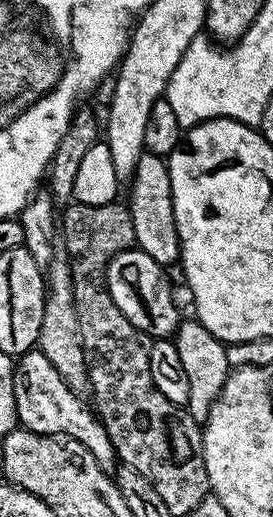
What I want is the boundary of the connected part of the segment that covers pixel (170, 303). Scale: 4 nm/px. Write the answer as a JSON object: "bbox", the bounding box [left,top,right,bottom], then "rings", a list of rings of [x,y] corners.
{"bbox":[104,249,180,339],"rings":[[[131,249],[113,255],[106,264],[104,290],[119,311],[141,334],[155,339],[170,339],[178,330],[180,314],[174,291],[166,280],[167,268],[161,267],[148,253]]]}

